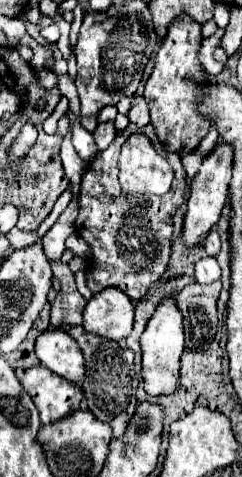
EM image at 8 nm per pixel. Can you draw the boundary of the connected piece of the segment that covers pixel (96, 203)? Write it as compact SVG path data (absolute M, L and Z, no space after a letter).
M129 124L125 132L121 132L107 150L99 152L87 172L83 174L81 192L79 192L79 214L75 220L77 234L89 244L91 258L87 268L87 286L93 294L105 288L119 288L123 290L131 302L139 302L151 288L151 284L159 282L167 270L169 252L171 252L171 234L173 234L173 214L183 204L183 188L185 188L185 172L179 160L169 160L175 178L171 190L165 196L151 196L151 194L123 194L117 174L119 150L123 142L131 134L145 134L155 136L153 126L147 124L137 128Z

